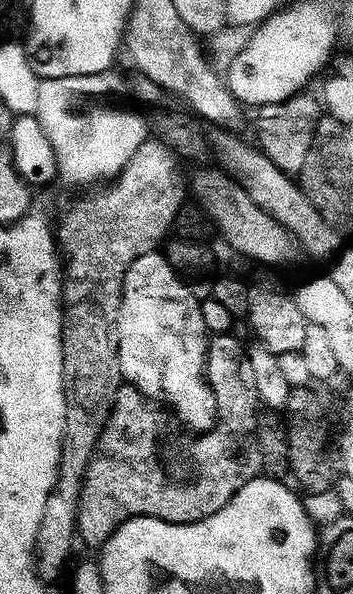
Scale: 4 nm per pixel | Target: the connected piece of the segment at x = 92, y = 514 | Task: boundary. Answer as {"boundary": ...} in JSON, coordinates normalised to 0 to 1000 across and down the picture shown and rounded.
{"boundary":[[[654,561],[612,562],[586,588],[581,636],[609,657],[612,673],[643,672],[643,694],[635,699],[629,694],[626,704],[592,726],[521,729],[459,684],[442,682],[377,650],[340,650],[326,670],[326,689],[280,732],[275,758],[246,783],[229,815],[218,901],[232,912],[238,907],[266,924],[289,923],[292,912],[343,882],[402,867],[467,874],[482,880],[555,880],[615,864],[615,857],[643,848],[697,813],[737,805],[745,771],[722,692],[728,641],[717,635],[717,614],[705,614],[703,586],[686,584],[660,566]]]}

